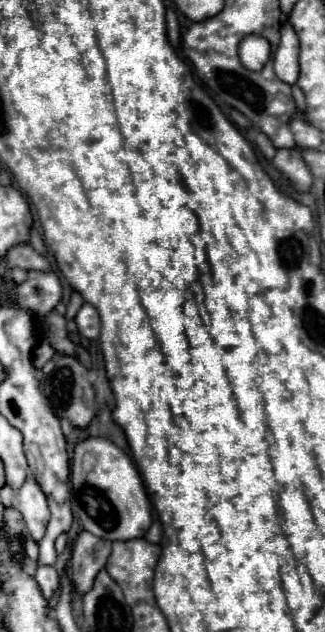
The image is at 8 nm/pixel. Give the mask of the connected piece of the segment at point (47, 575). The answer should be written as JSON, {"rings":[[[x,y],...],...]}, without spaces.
{"rings":[[[40,565],[34,573],[34,579],[46,599],[50,599],[60,587],[60,575],[52,565]]]}

